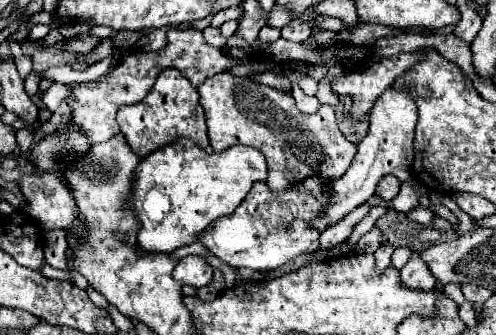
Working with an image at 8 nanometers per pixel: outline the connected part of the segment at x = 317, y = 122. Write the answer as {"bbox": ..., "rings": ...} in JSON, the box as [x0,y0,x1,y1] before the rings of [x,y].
{"bbox":[197,73,357,191],"rings":[[[219,73],[207,79],[197,91],[205,109],[213,151],[225,151],[239,143],[259,149],[267,159],[267,185],[273,191],[285,191],[311,175],[323,177],[323,181],[335,181],[349,169],[357,155],[357,145],[343,137],[327,105],[321,107],[319,115],[305,115],[295,107],[295,99],[289,93],[231,73]]]}

